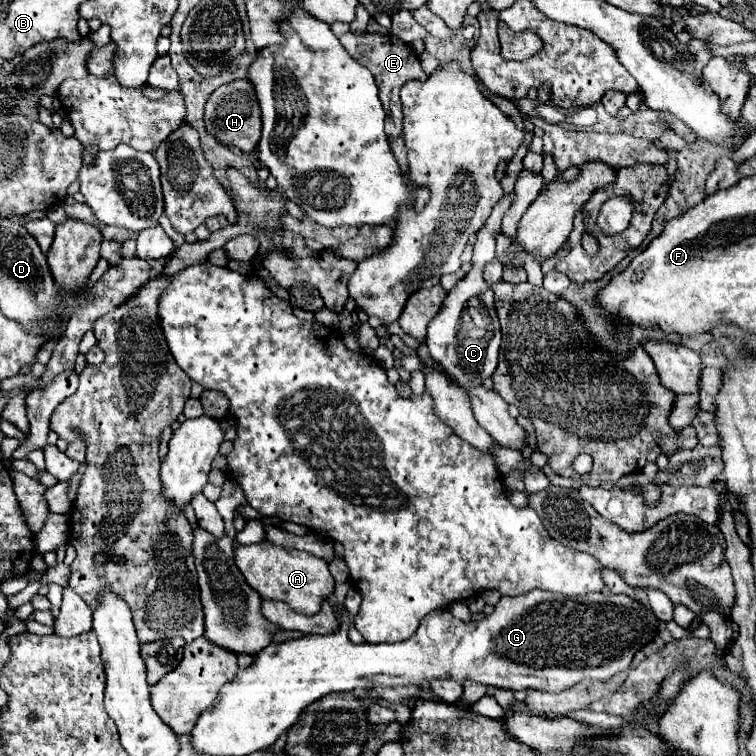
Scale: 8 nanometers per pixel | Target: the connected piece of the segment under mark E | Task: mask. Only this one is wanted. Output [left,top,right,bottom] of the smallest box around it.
[341,34,427,138]

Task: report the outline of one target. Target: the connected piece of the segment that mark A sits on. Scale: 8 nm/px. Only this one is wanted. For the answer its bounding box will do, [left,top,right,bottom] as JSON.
[235,538,333,614]

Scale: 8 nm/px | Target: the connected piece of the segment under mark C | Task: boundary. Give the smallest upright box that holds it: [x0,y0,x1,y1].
[427,192,515,388]

